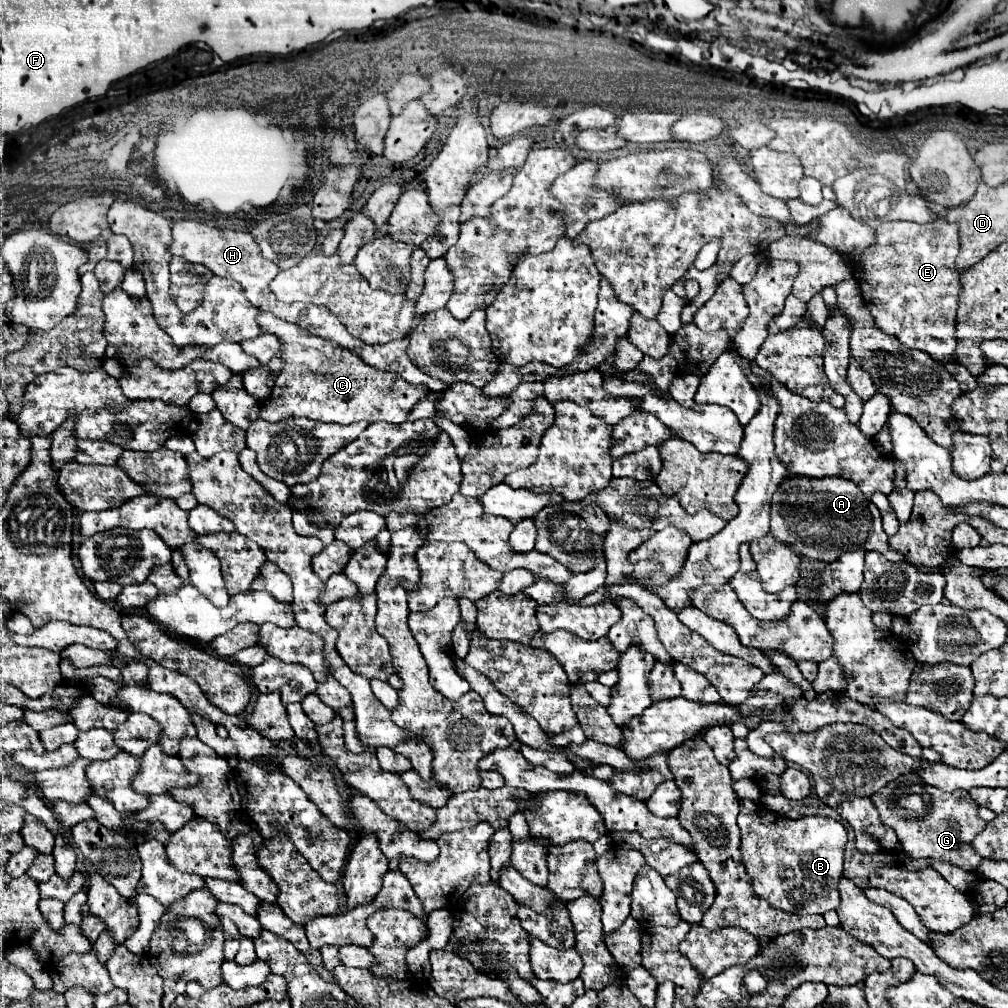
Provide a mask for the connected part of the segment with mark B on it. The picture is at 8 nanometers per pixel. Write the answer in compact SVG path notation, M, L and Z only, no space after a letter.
M739 801L739 817L737 825L741 829L741 857L745 871L751 877L753 893L761 899L765 899L775 909L783 909L797 915L809 915L809 913L827 913L837 909L839 905L839 881L843 877L843 849L847 845L847 829L843 823L831 817L801 817L797 821L781 817L769 809L765 809L761 803L753 801Z

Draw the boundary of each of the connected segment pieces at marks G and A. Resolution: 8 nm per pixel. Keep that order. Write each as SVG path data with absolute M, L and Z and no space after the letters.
M913 771L893 779L869 799L873 799L881 821L897 833L901 849L907 857L931 857L967 871L981 865L983 857L973 851L971 841L985 829L985 821L979 817L979 805L967 791L947 793L933 785L925 785L925 781L921 781L921 777Z
M801 475L787 477L779 485L777 497L773 499L771 533L777 537L777 541L793 545L799 555L827 563L839 557L839 547L843 545L857 545L865 551L879 551L889 561L903 559L901 553L887 545L887 535L881 527L881 515L875 505L865 499L853 481L841 477L825 477L815 481Z

